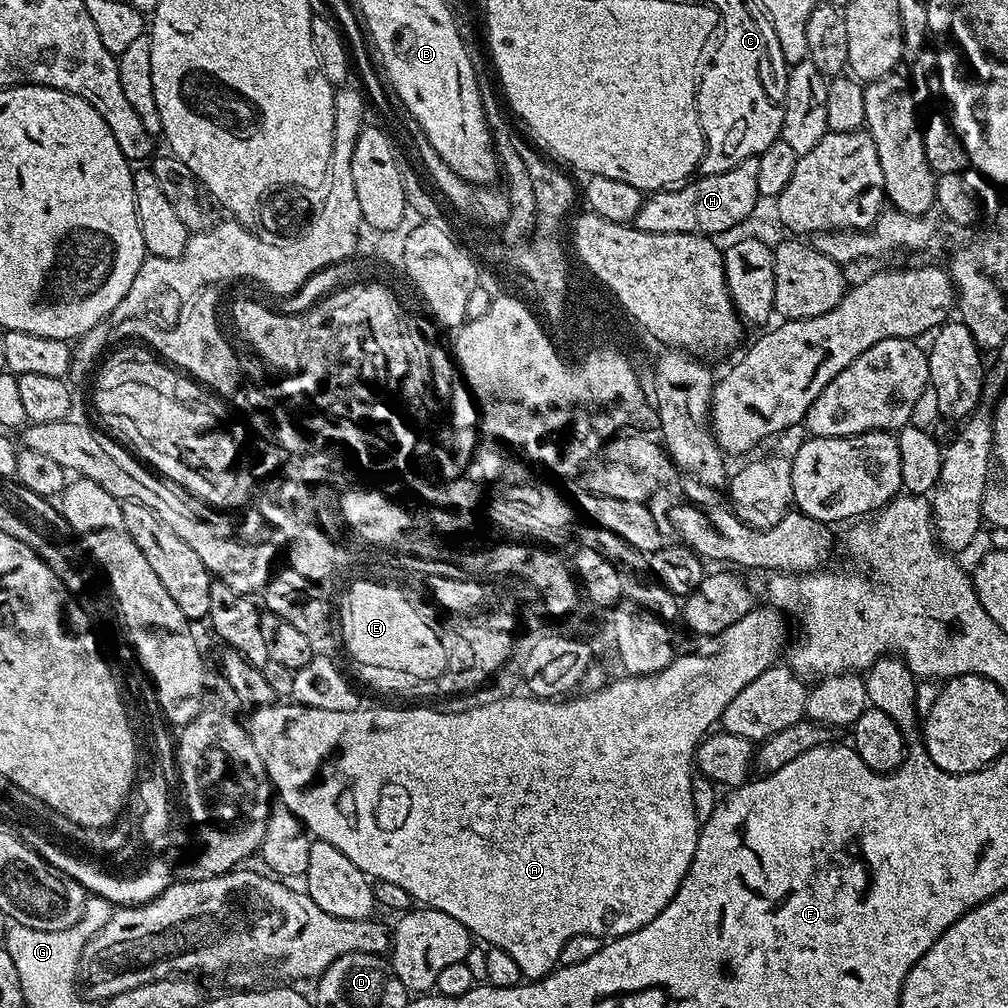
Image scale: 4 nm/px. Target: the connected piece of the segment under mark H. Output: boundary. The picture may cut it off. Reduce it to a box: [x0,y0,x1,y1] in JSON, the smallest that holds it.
[634,156,761,238]

